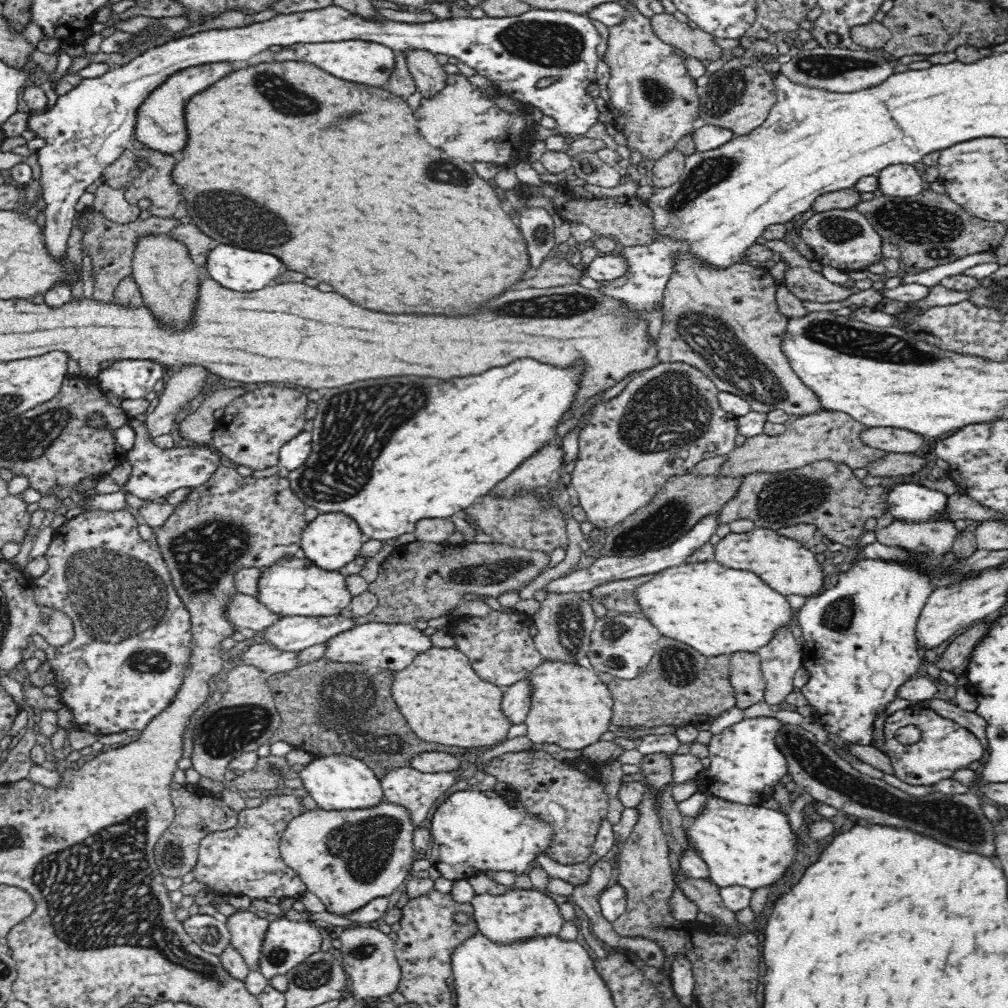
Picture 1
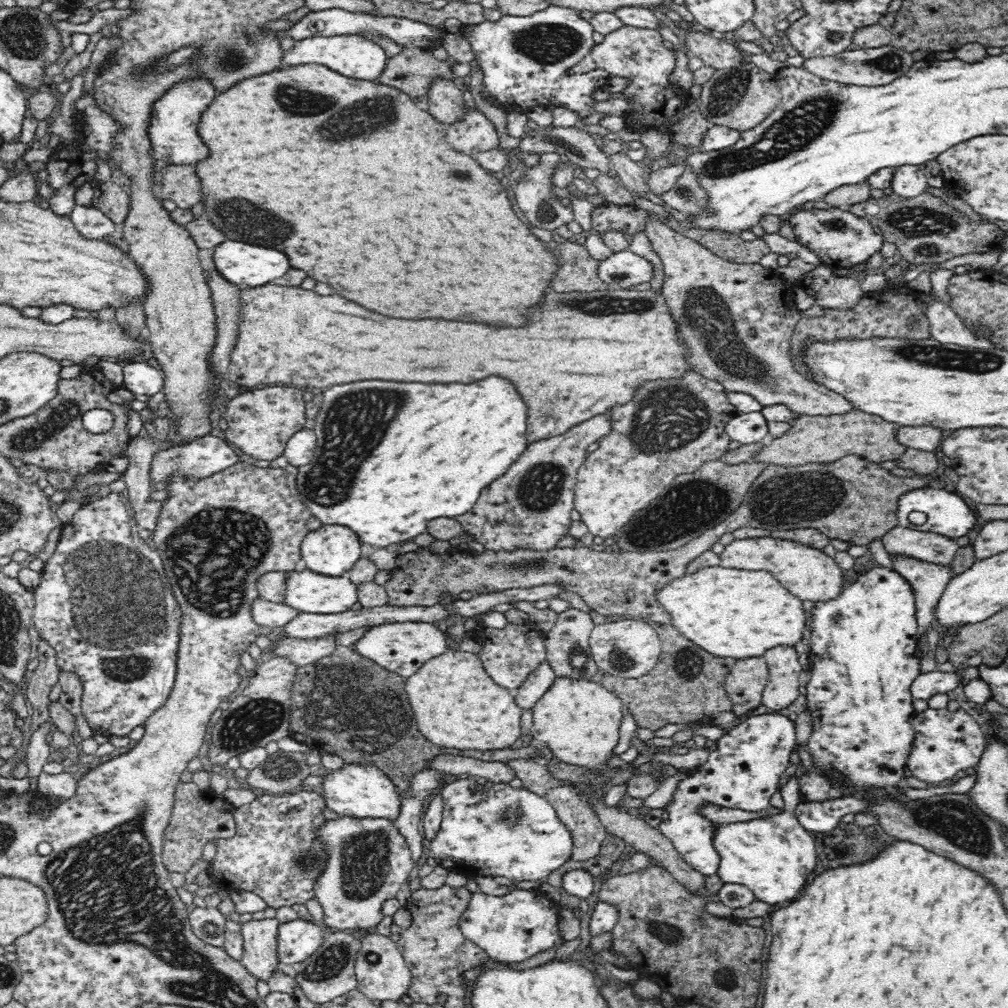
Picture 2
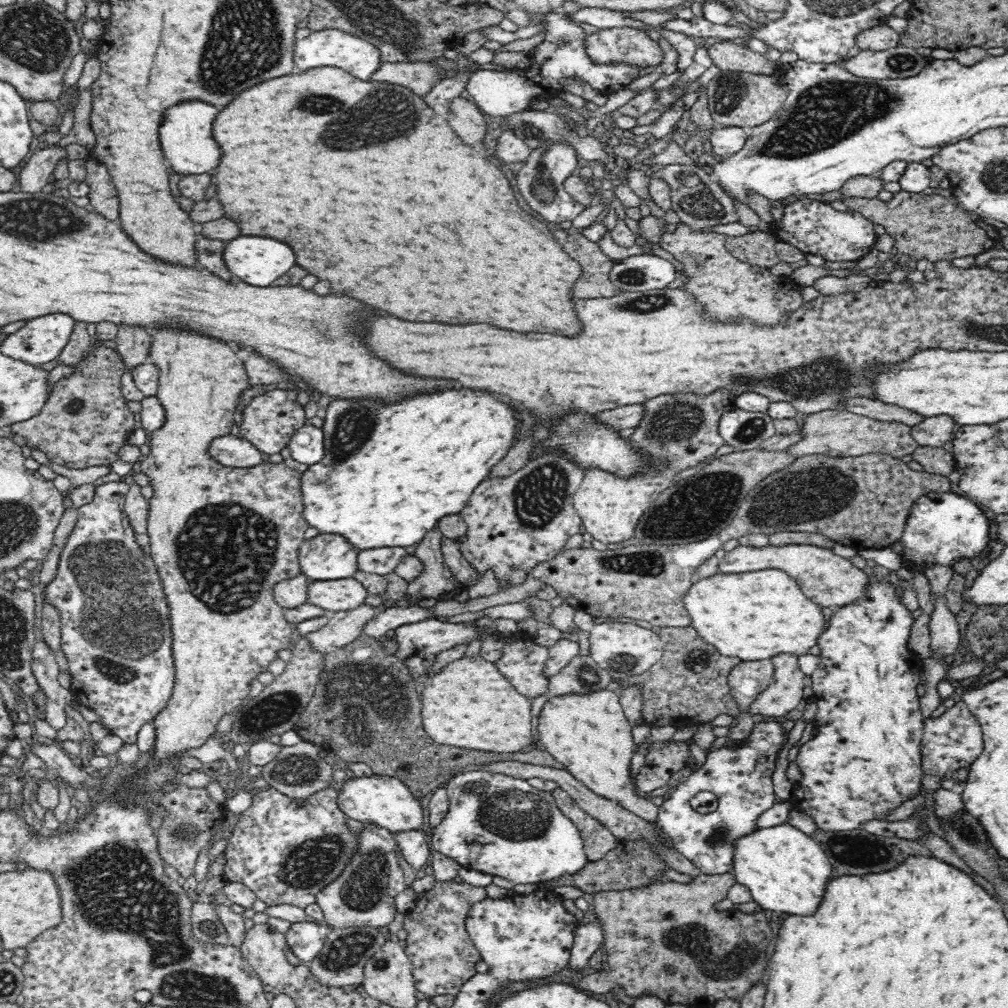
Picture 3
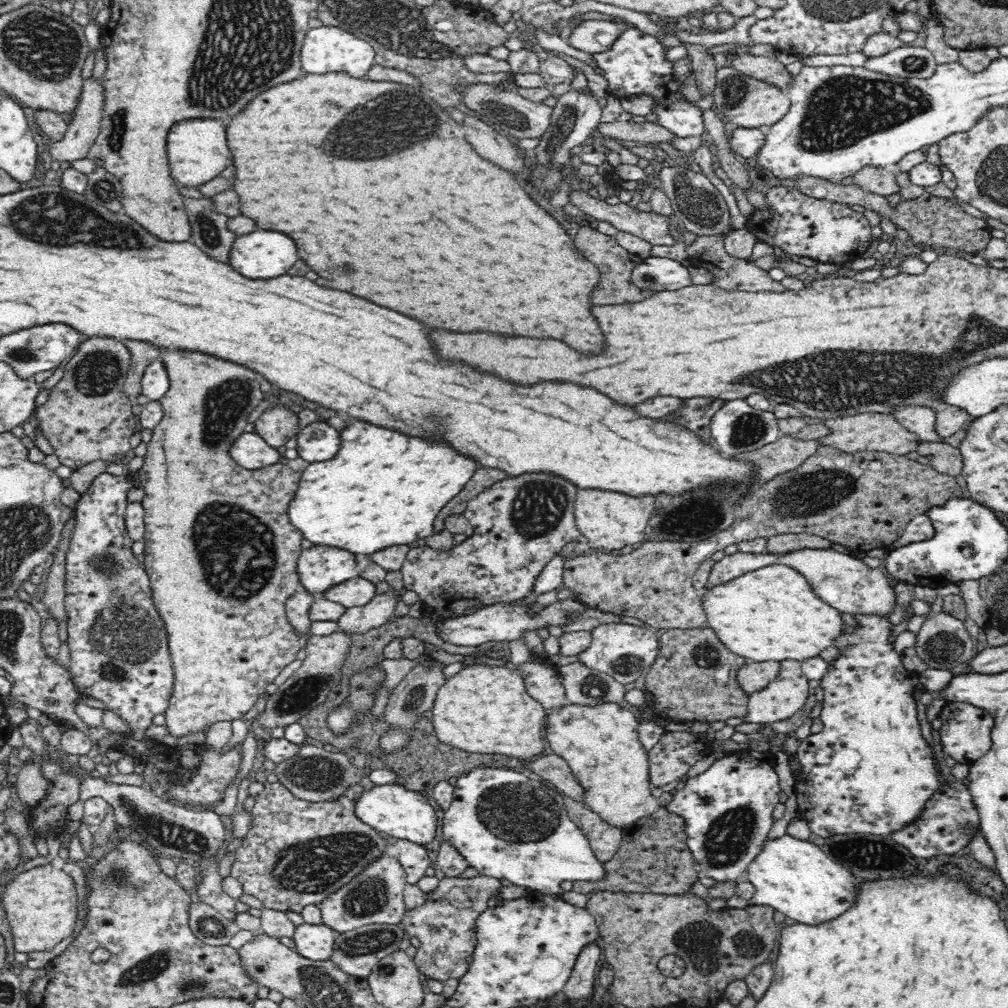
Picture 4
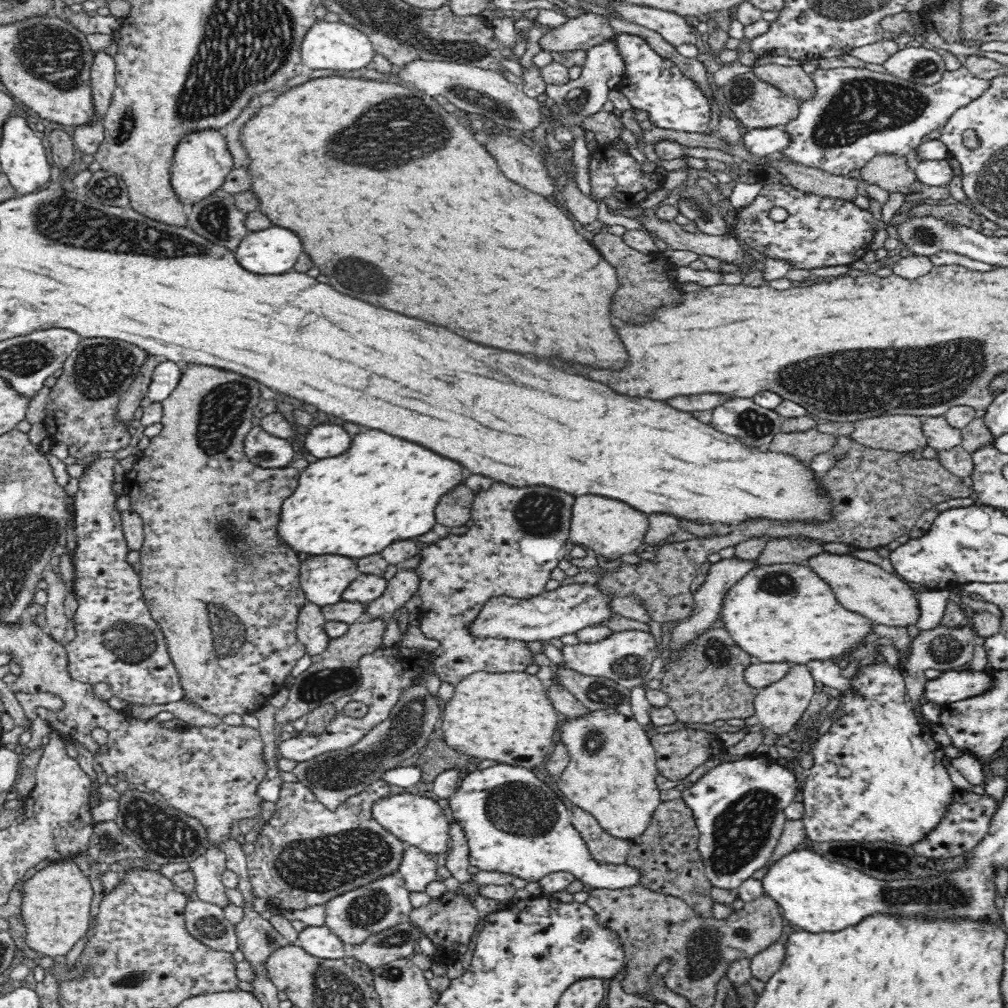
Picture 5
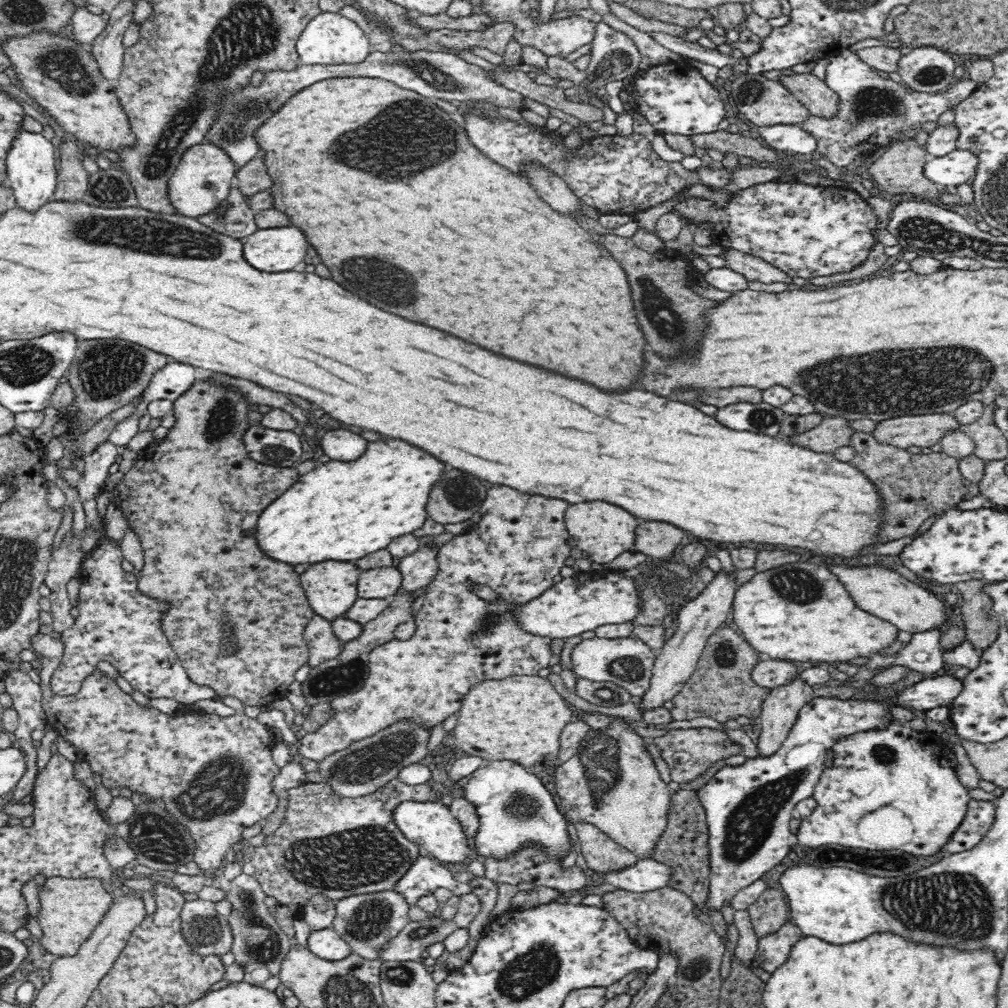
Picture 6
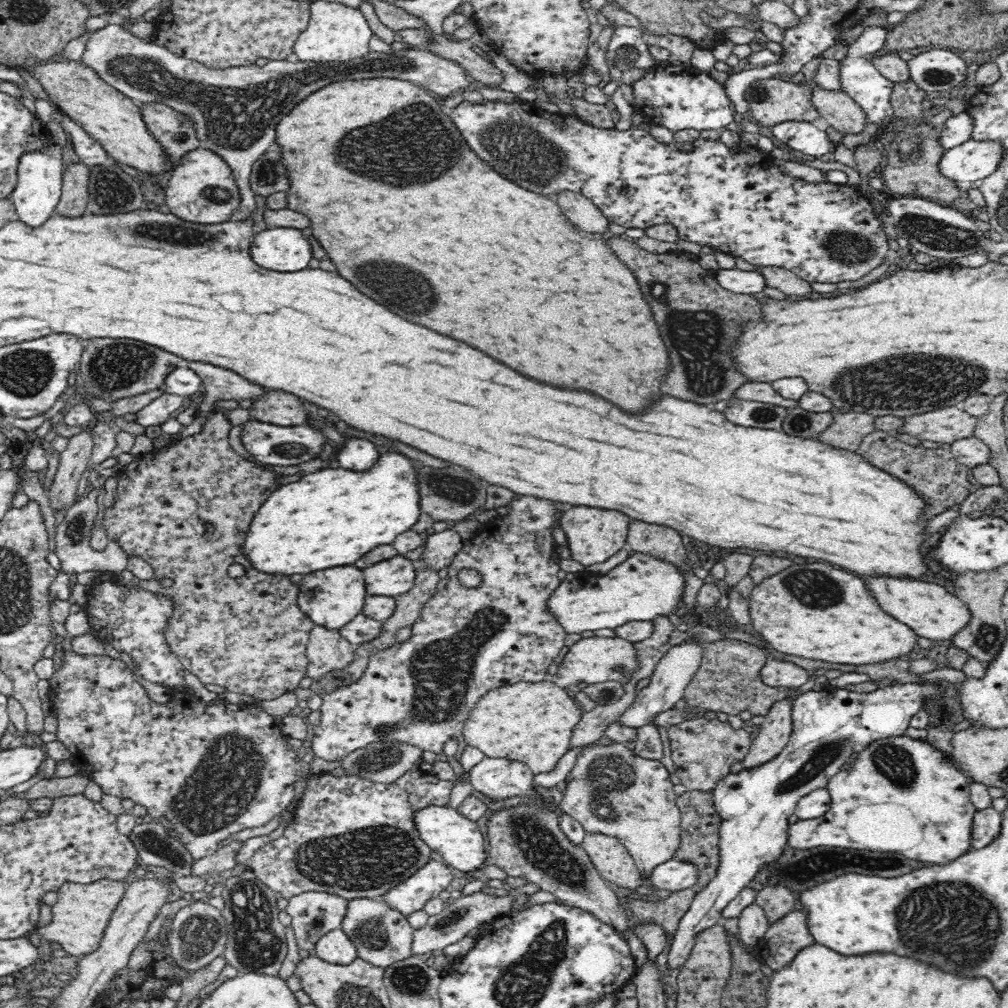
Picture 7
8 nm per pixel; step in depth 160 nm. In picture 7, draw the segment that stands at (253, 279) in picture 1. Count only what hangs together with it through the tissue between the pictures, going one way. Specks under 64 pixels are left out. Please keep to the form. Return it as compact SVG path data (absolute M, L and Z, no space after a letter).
M268 227L254 235L250 256L262 268L296 272L308 268L308 262L312 260L312 248L302 230Z

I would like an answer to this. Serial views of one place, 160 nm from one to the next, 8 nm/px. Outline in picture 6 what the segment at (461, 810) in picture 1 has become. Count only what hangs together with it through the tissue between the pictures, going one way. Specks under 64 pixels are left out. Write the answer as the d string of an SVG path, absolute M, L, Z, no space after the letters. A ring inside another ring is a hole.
M511 760L487 761L482 767L477 767L462 789L463 797L474 805L478 815L478 832L471 846L471 849L476 849L478 857L504 862L524 850L543 850L547 860L561 863L571 852L573 846L566 816L558 809L554 796L546 789L544 783L521 764ZM639 859L636 864L612 873L597 873L604 883L617 889L642 893L666 887L672 875L668 865L650 859Z

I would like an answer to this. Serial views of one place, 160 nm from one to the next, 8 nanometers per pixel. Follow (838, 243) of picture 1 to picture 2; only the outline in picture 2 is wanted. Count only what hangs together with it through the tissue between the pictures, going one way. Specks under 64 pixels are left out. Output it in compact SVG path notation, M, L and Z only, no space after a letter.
M836 207L812 208L812 210L794 213L789 218L788 224L793 228L799 242L816 253L821 264L831 269L852 269L857 264L866 263L873 254L880 251L884 242L883 237L874 232L873 226L866 218Z

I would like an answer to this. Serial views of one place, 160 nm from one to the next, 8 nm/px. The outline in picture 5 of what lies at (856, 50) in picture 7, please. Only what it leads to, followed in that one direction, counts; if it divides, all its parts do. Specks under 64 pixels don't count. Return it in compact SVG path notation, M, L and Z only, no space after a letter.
M882 65L870 66L870 70L866 69L866 67L861 68L850 66L830 69L821 69L817 67L815 71L808 75L810 75L810 79L814 81L814 87L816 87L816 90L814 90L814 96L798 101L798 116L796 116L794 120L790 120L788 124L784 124L781 127L786 133L788 133L790 144L784 146L784 148L780 150L780 153L782 153L782 156L784 156L784 159L788 160L788 162L802 165L807 169L814 168L822 170L836 176L844 176L854 170L862 169L867 162L876 155L890 154L898 157L905 157L909 152L916 150L922 144L922 138L924 138L924 136L930 134L930 132L934 132L934 130L941 130L959 108L970 104L974 99L982 96L990 88L991 83L991 80L976 78L976 76L974 76L964 65L960 66L960 68L956 68L956 70L946 70L946 72L942 74L942 78L940 78L936 84L918 84L910 82L904 78L891 75L886 72L886 69L882 70Z

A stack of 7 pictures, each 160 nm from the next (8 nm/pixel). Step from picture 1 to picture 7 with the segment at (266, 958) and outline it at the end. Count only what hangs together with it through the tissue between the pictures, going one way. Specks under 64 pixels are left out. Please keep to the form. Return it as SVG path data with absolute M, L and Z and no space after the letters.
M341 929L320 936L318 942L314 944L314 950L318 958L338 965L350 964L357 957L354 943Z

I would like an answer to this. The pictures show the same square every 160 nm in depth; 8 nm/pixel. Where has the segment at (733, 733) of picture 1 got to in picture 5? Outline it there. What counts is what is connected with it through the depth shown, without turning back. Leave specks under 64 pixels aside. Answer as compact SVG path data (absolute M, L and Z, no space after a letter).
M772 754L752 758L744 756L741 760L720 763L681 792L682 800L692 809L692 816L698 827L698 851L704 865L703 875L714 886L735 891L754 872L768 866L787 821L784 810L794 802L796 792L798 784L794 774Z

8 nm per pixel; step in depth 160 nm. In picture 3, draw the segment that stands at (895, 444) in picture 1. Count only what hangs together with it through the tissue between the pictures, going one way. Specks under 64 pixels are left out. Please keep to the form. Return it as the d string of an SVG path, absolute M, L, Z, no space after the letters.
M933 416L923 418L910 428L910 435L918 446L942 447L952 438L956 427L950 416Z

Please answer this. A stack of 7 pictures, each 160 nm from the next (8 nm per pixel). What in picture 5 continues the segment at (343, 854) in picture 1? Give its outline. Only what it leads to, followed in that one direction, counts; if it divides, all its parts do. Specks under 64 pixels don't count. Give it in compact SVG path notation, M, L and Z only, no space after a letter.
M400 872L388 874L364 887L350 890L326 902L325 926L334 931L344 943L364 942L372 932L380 932L409 922L413 910L409 895L410 892L406 889L406 882Z

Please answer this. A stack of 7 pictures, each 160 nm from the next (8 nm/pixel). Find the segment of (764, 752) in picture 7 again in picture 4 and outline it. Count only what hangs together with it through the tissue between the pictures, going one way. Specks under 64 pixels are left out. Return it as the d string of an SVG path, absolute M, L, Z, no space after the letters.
M794 660L782 662L778 676L770 681L766 688L749 696L746 716L740 718L741 722L739 724L749 722L774 723L778 720L790 718L804 706L804 702L808 698L808 680L809 678L804 674L798 662L794 662Z

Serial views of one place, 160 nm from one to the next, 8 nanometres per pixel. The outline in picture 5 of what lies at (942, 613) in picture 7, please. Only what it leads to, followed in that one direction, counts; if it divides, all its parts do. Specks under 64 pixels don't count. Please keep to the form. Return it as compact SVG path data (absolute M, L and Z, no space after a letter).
M818 554L808 558L808 566L834 590L838 602L852 612L858 613L873 623L886 626L908 626L918 620L918 595L914 586L895 573L884 571L879 565L850 554Z

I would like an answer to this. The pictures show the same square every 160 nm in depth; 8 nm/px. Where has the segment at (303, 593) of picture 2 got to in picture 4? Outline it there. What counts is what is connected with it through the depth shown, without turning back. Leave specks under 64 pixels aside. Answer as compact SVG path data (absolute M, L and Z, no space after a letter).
M358 576L322 592L319 597L346 608L362 606L374 598L375 584Z

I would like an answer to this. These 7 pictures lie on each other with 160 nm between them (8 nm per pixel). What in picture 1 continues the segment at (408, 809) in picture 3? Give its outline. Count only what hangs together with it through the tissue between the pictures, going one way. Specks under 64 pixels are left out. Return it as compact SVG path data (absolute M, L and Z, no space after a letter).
M344 754L316 756L304 766L298 777L307 794L324 810L370 808L385 798L380 779L374 775L372 769L361 760Z

